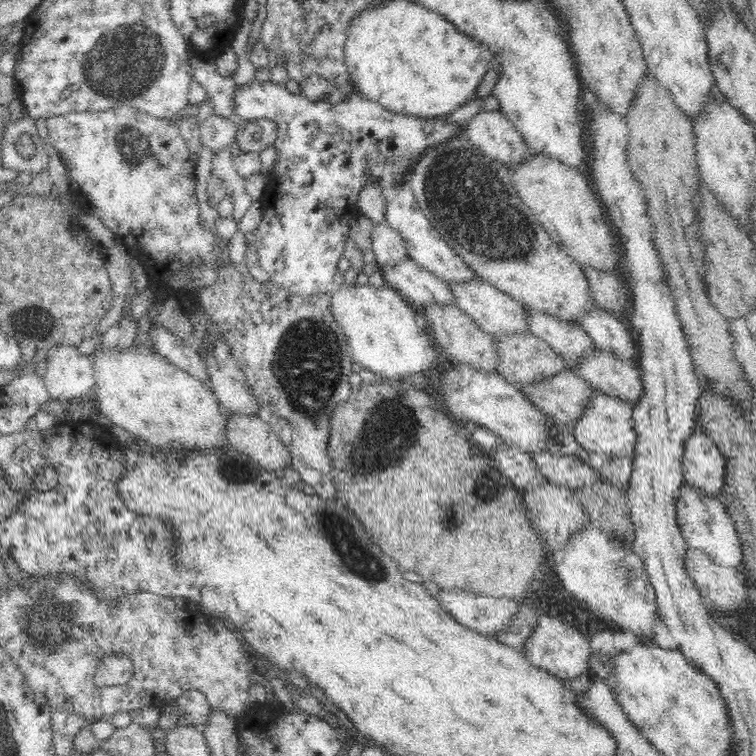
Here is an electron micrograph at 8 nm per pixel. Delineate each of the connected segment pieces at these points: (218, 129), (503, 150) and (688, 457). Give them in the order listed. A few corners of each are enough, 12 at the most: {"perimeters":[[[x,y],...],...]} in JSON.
{"perimeters":[[[211,114],[199,124],[203,144],[228,149],[237,121]],[[479,111],[463,132],[509,169],[530,153],[514,122]],[[696,428],[684,443],[685,481],[718,497],[726,457]]]}

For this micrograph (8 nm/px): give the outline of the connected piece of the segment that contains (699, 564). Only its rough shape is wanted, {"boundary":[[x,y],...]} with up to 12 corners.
{"boundary":[[688,547],[684,570],[720,612],[748,608],[740,568]]}

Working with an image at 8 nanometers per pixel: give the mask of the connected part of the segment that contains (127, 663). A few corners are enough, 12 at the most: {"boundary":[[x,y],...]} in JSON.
{"boundary":[[112,653],[100,662],[93,682],[100,689],[127,685],[134,666]]}

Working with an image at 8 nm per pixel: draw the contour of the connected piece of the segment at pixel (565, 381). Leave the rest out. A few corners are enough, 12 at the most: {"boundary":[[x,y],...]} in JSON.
{"boundary":[[572,368],[515,385],[556,422],[575,426],[596,388]]}

